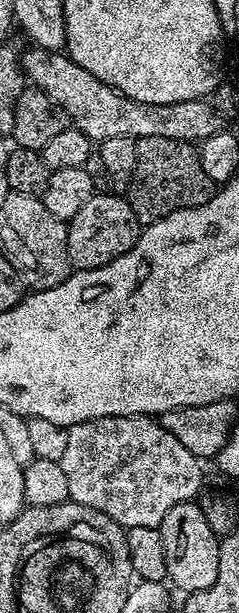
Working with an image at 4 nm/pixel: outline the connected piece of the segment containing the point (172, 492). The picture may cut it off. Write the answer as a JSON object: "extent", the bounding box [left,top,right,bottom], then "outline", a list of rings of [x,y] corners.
{"extent":[60,416,203,529],"outline":[[[153,416],[101,417],[71,425],[66,429],[66,434],[68,448],[65,449],[60,464],[68,478],[70,500],[108,515],[108,519],[126,529],[157,529],[161,526],[164,515],[168,515],[168,511],[172,511],[176,503],[193,501],[203,492],[203,462],[192,455],[192,451],[188,451],[188,447],[184,447],[184,443],[180,443],[180,439],[176,439],[176,435],[169,433]]]}

